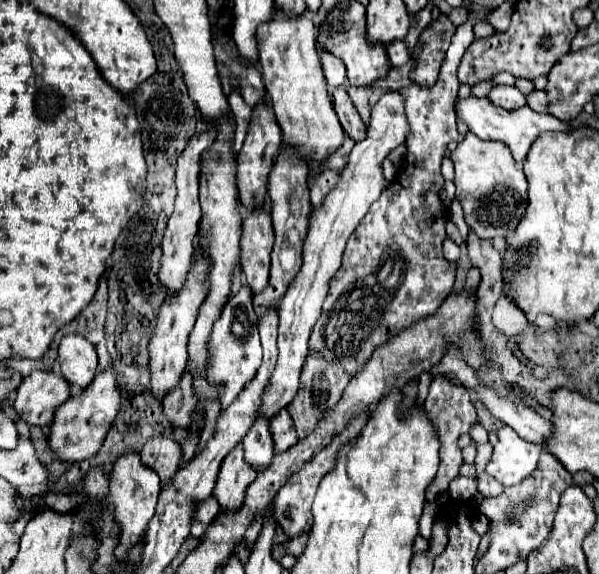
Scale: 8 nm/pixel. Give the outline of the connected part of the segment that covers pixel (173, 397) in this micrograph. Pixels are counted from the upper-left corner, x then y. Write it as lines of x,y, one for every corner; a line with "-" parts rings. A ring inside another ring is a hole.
186,370
186,374
182,374
182,382
178,382
178,386
174,386
174,390
170,390
170,394
166,394
166,398
162,398
162,406
164,406
166,418
174,426
186,428
186,424
190,422
190,414
196,406
192,374
188,370

